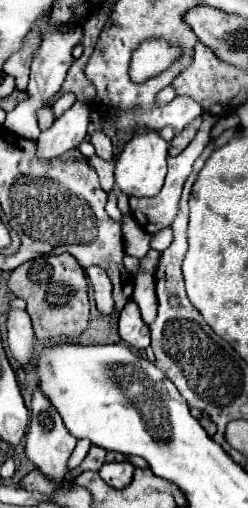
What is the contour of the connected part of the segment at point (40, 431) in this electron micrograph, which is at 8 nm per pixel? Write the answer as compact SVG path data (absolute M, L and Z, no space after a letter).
M34 389L32 393L32 417L30 417L30 429L26 435L26 455L28 459L52 481L62 481L68 475L66 461L70 459L72 451L76 447L76 437L66 429L60 413L56 413L54 405L50 405L40 389Z

